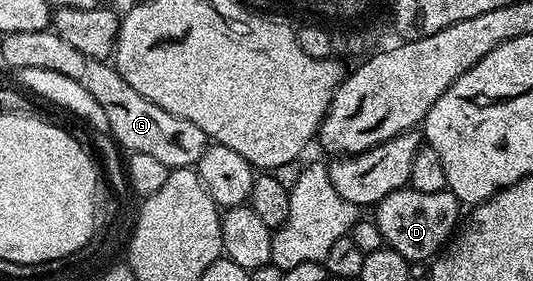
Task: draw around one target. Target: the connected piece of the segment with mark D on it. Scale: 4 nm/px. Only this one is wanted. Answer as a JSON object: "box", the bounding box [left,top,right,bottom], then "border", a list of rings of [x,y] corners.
{"box":[375,185,463,265],"border":[[[406,185],[395,193],[387,193],[383,201],[375,204],[376,211],[375,222],[387,246],[408,259],[410,264],[417,265],[424,259],[432,260],[450,242],[462,218],[463,205],[448,189],[439,193],[419,193],[419,189]]]}

